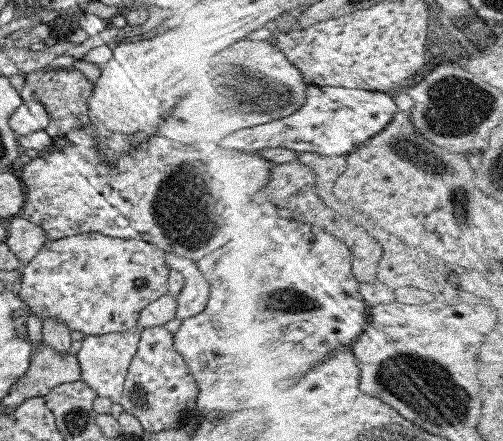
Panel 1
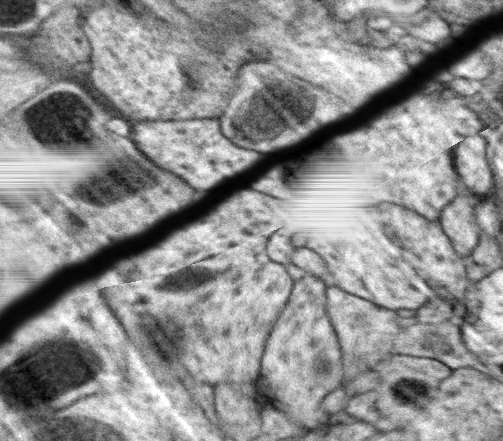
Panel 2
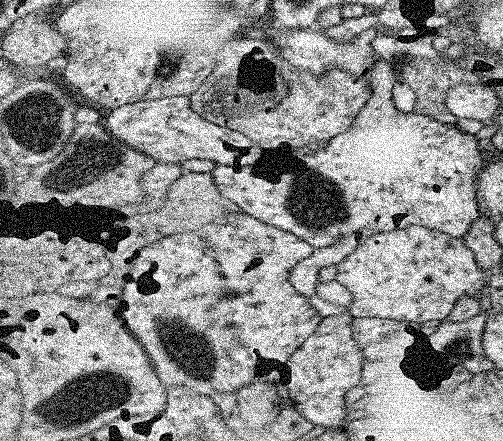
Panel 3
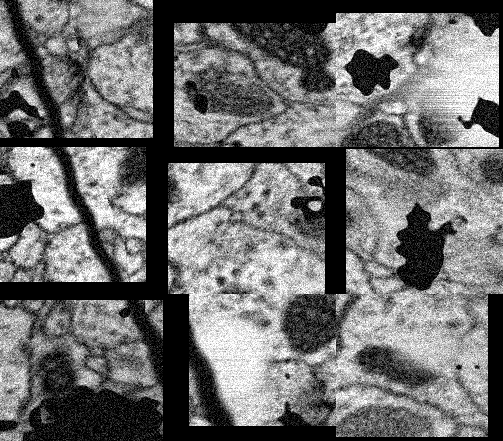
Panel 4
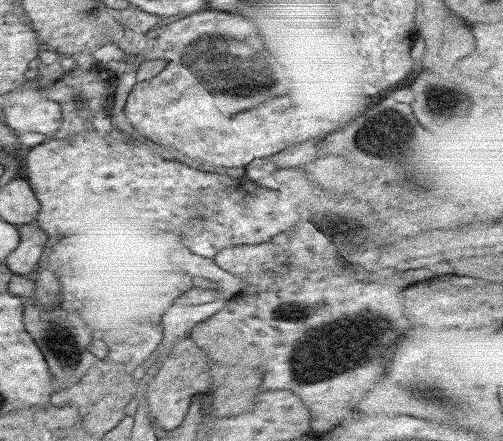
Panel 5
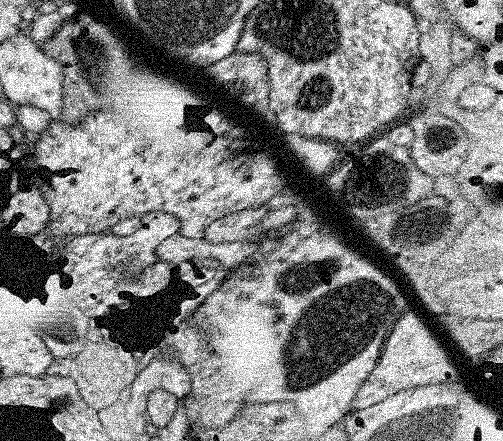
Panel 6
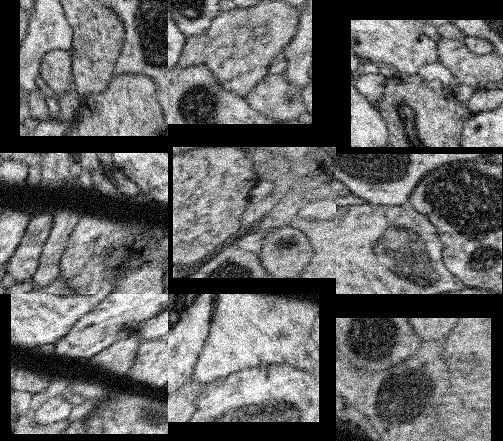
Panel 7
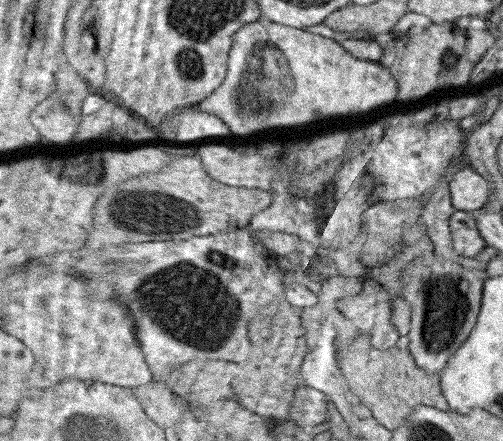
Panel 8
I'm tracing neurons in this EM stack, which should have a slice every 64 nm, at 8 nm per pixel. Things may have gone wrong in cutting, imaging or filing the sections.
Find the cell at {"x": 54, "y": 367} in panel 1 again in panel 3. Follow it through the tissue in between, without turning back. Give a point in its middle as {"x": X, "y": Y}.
{"x": 457, "y": 343}

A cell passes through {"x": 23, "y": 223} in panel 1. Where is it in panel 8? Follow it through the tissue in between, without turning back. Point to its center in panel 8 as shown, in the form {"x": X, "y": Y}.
{"x": 467, "y": 241}

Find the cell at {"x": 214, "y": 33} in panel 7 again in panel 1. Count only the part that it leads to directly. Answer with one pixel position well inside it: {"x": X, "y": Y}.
{"x": 72, "y": 406}

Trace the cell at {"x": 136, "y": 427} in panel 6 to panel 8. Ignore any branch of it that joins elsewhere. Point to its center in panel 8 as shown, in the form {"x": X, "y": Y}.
{"x": 321, "y": 373}

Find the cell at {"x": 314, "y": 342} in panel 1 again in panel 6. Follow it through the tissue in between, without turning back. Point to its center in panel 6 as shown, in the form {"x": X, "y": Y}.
{"x": 328, "y": 319}

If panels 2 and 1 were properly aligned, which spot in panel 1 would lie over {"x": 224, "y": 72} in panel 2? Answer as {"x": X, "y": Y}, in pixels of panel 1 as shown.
{"x": 291, "y": 47}

